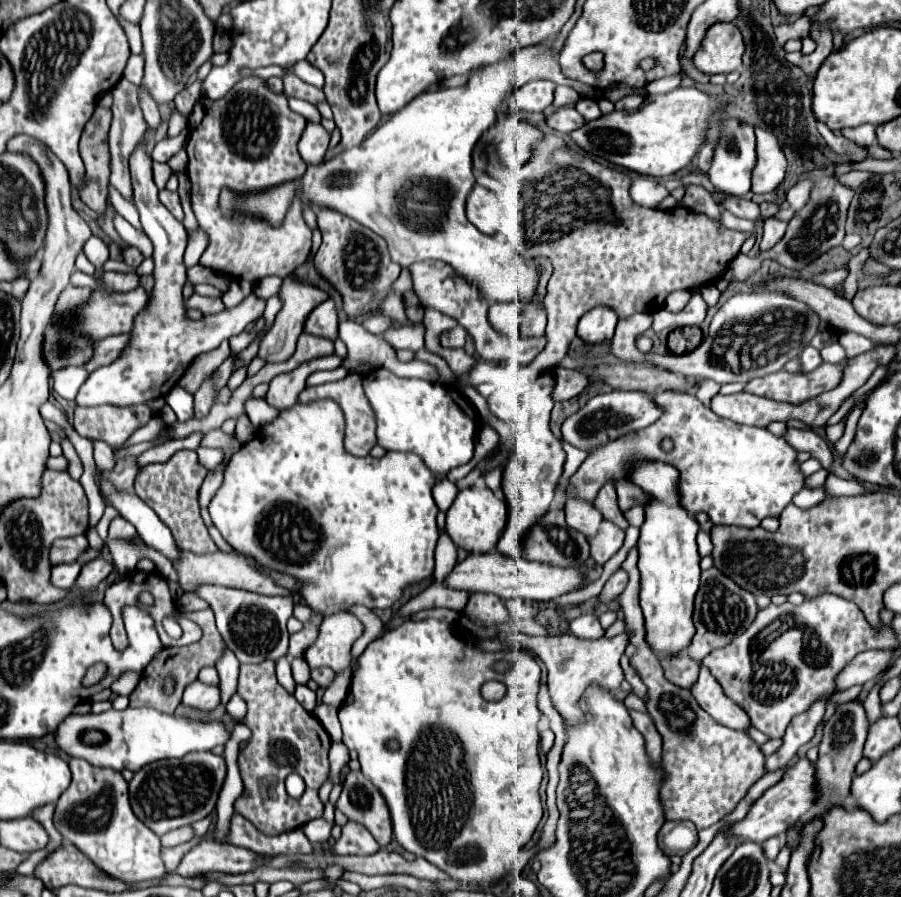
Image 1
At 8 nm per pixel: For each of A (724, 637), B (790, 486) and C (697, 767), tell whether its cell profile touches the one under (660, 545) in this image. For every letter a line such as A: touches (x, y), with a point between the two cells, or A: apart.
A: touches (693, 611)
B: touches (678, 478)
C: touches (640, 606)

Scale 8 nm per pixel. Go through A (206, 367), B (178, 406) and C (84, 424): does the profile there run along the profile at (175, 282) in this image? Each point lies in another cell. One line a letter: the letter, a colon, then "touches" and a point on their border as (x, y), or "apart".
A: touches (200, 354)
B: touches (171, 387)
C: touches (111, 404)

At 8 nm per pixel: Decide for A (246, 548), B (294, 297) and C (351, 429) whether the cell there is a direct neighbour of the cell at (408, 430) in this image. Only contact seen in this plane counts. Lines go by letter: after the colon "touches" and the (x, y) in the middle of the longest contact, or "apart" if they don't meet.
A: touches (420, 457)
B: apart
C: touches (369, 410)

